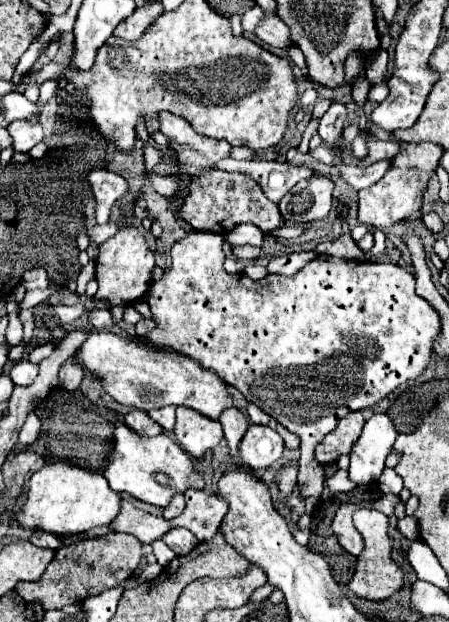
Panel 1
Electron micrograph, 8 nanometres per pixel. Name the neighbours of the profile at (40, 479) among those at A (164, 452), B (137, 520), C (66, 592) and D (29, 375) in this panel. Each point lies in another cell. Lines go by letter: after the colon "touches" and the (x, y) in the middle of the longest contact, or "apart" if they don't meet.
A: touches (110, 485)
B: touches (119, 511)
C: touches (71, 534)
D: apart

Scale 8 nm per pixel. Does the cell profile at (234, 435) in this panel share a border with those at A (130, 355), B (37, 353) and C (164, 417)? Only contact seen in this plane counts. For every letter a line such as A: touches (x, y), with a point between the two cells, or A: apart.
A: touches (223, 409)
B: apart
C: apart

